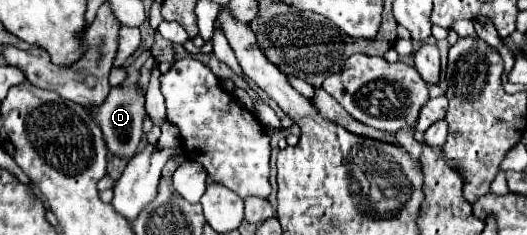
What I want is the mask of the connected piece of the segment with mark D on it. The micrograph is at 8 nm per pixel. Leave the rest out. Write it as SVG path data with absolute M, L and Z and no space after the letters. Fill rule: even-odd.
M112 87L108 99L94 109L94 119L98 121L102 133L104 133L104 141L108 145L108 151L114 157L126 155L132 157L136 155L136 147L142 139L142 119L144 119L144 93L138 93L136 87Z

